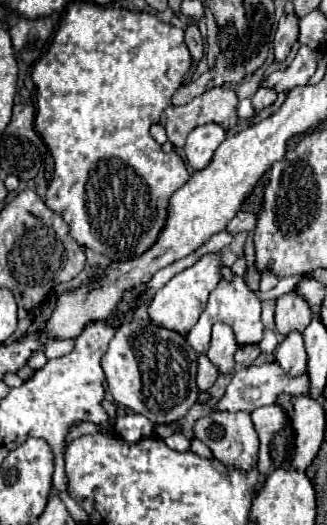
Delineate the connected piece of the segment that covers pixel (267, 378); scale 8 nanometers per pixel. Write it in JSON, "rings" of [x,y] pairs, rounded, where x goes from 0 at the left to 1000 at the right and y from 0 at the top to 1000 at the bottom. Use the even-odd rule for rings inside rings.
{"rings":[[[829,690],[829,693],[798,693],[798,697],[749,697],[737,705],[725,705],[713,712],[713,724],[706,731],[694,735],[694,747],[688,754],[670,762],[664,777],[670,781],[700,781],[700,785],[725,785],[725,781],[743,781],[743,785],[774,785],[798,773],[817,773],[817,770],[841,770],[847,754],[859,747],[878,747],[878,750],[908,750],[908,754],[927,754],[939,750],[945,743],[945,724],[939,724],[939,712],[920,712],[908,720],[884,720],[865,712],[865,705]]]}

